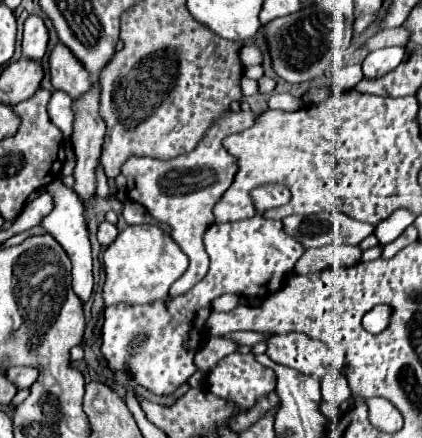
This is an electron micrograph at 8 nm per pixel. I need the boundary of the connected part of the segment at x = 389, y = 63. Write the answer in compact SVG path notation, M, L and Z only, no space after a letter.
M390 46L390 48L382 48L376 52L370 52L366 56L366 60L362 62L362 70L366 78L376 78L382 76L390 70L394 70L404 58L404 46Z

